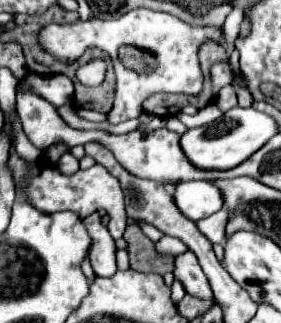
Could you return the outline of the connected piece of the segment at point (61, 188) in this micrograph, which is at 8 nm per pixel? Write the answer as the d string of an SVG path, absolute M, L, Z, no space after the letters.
M39 162L37 168L31 170L33 174L29 174L29 186L27 186L27 196L29 202L33 202L33 206L41 212L75 212L80 217L85 218L99 210L107 210L109 214L109 222L107 228L114 240L123 237L125 232L125 224L127 224L127 216L125 216L125 204L123 204L123 190L117 182L117 178L113 178L101 164L91 166L89 170L79 170L73 176L63 176L59 174L57 168L49 168L45 162Z

